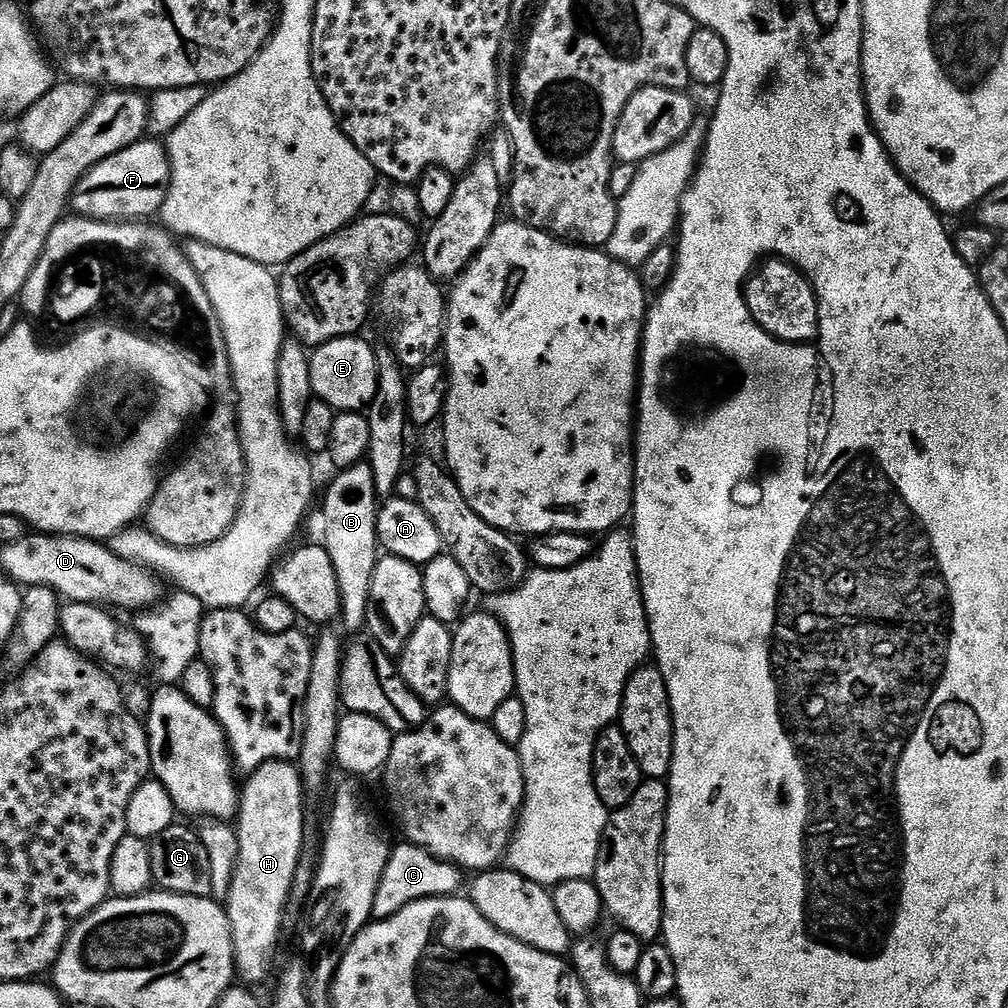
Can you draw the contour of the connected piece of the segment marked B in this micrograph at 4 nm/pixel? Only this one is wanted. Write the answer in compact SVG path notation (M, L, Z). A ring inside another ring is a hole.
M367 462L355 464L352 468L340 470L323 493L324 498L324 540L322 547L330 554L340 586L340 613L342 621L350 631L365 627L370 602L370 582L374 578L378 559L376 539L376 513L378 497L374 486L372 466Z

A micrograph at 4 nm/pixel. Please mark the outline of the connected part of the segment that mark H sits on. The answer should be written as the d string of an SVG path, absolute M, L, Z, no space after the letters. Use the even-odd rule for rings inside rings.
M268 760L247 777L248 785L243 785L238 813L238 858L236 872L232 875L232 885L226 897L228 921L232 927L232 941L236 955L236 971L245 985L256 986L268 976L272 968L272 955L280 940L280 927L284 924L284 907L289 907L292 882L304 849L304 781L300 779L300 769L295 763L282 760Z

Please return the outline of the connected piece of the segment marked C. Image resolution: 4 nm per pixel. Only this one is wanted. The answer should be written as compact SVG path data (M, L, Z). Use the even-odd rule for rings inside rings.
M400 842L388 854L386 870L382 874L382 882L378 886L378 894L374 898L372 914L376 920L389 920L395 912L401 912L405 906L416 900L425 900L431 896L455 896L461 891L461 869L447 860L431 856L426 849L417 844Z

